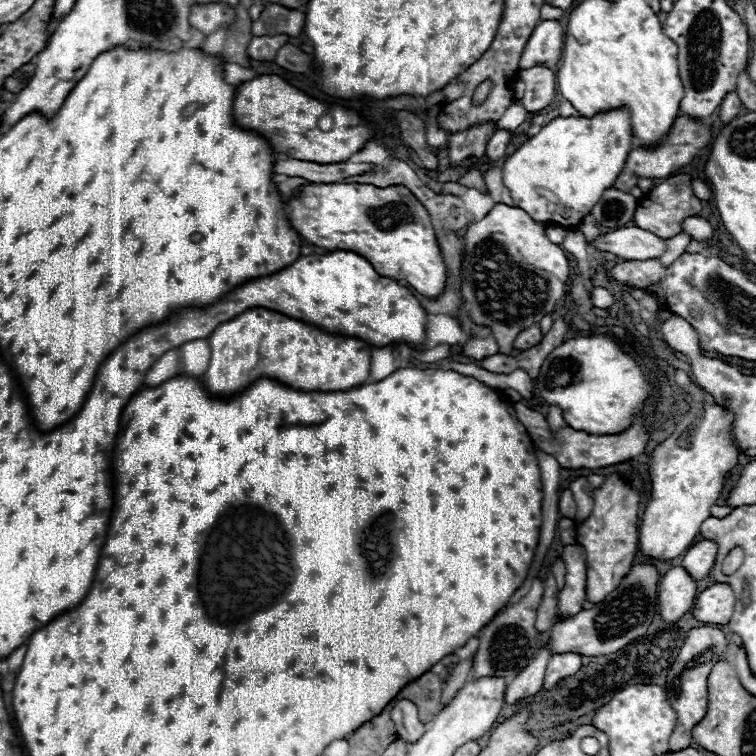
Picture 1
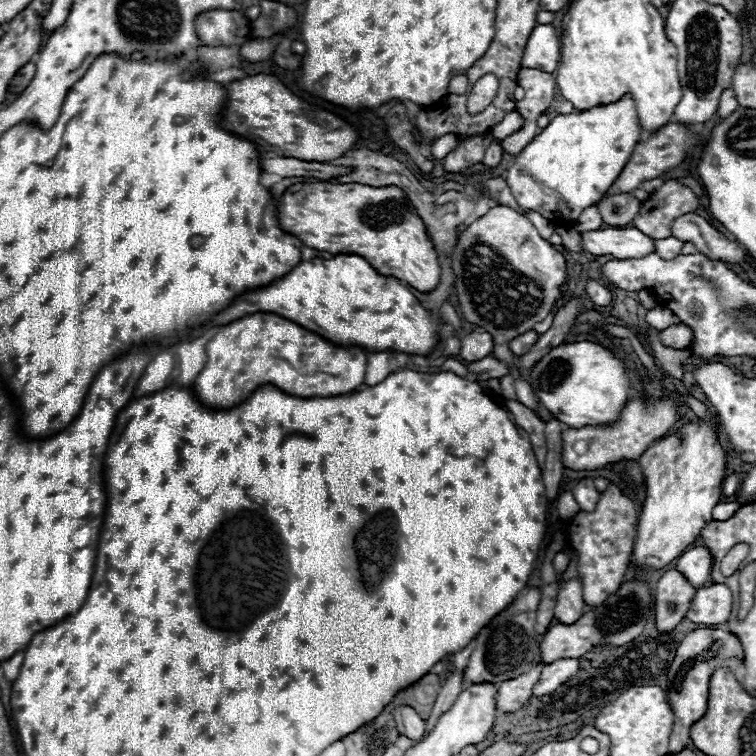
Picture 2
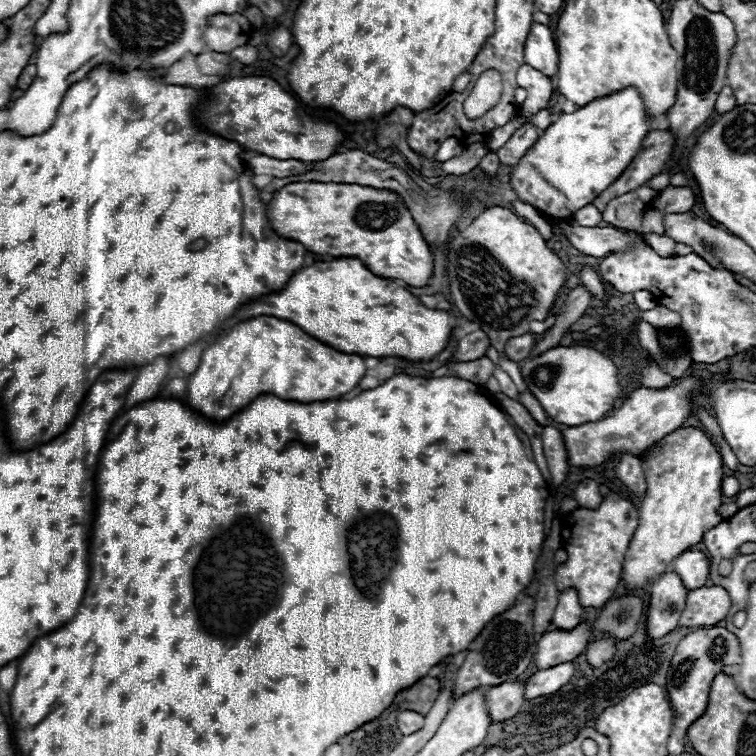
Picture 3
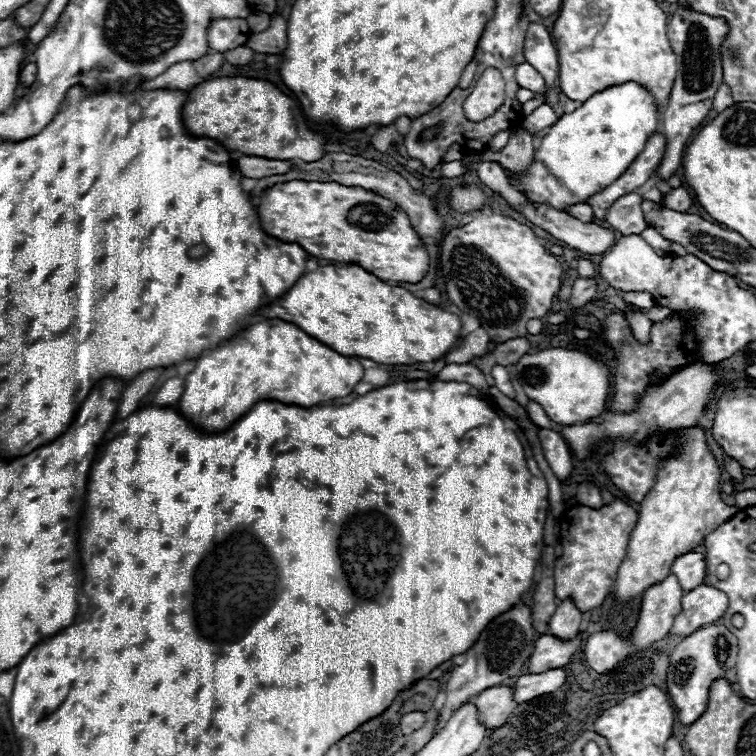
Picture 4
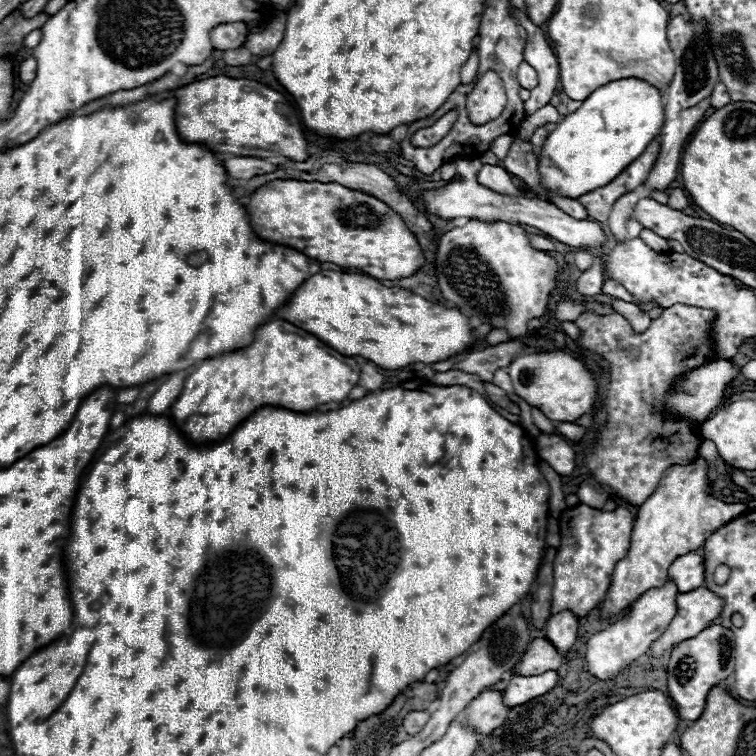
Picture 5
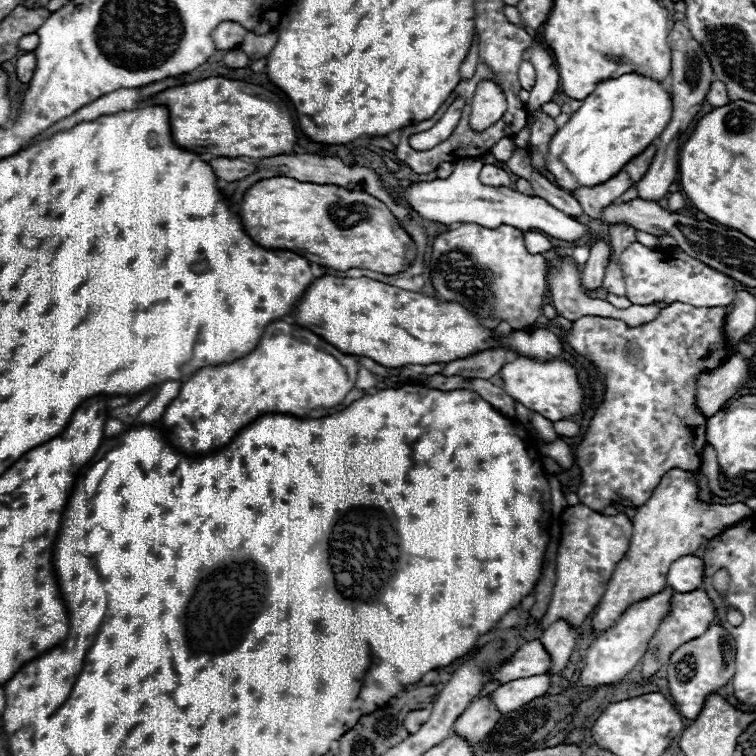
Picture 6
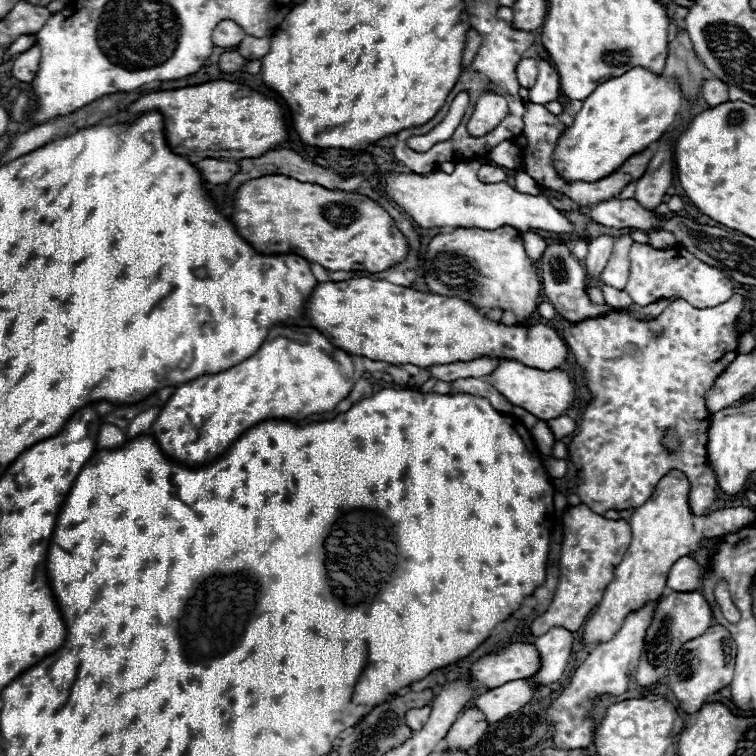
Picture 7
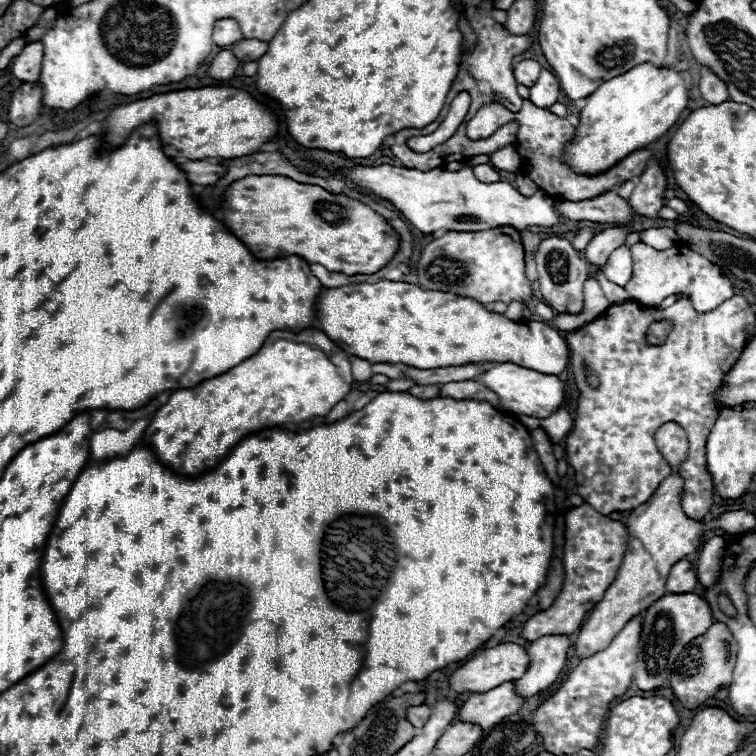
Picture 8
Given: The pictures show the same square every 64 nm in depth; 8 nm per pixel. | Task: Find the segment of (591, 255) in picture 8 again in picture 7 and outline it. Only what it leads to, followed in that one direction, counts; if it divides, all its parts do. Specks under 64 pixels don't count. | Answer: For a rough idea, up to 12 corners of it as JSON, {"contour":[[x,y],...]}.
{"contour":[[598,236],[588,242],[584,260],[588,280],[600,278],[614,236]]}

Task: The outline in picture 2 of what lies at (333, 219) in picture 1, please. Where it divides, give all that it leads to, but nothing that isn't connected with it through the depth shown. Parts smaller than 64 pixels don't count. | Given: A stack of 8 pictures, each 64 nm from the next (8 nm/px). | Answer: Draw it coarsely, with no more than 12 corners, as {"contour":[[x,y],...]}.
{"contour":[[294,184],[280,228],[436,288],[438,254],[396,186]]}

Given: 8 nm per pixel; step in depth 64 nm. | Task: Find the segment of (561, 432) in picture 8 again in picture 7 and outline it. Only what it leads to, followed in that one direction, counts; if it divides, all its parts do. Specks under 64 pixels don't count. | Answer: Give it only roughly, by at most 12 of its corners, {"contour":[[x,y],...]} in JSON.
{"contour":[[562,414],[546,424],[556,440],[572,434],[576,422]]}

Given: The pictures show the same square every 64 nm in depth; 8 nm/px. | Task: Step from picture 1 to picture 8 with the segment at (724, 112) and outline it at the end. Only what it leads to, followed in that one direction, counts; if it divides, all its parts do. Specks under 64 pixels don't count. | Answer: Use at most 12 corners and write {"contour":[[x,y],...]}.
{"contour":[[702,66],[698,88],[710,104],[728,100],[726,82]]}

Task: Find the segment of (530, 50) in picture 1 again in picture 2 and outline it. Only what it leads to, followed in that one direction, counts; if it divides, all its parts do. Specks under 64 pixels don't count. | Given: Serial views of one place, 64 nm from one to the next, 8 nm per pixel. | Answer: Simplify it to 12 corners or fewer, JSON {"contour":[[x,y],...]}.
{"contour":[[536,24],[522,56],[528,68],[554,72],[560,38],[552,24]]}

